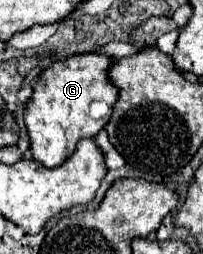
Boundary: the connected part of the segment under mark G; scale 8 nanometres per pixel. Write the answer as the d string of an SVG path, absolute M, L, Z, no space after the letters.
M77 54L57 60L41 74L31 100L25 104L29 148L39 164L47 168L63 164L81 138L93 138L109 122L117 100L117 88L107 76L111 62L111 58L99 54Z

